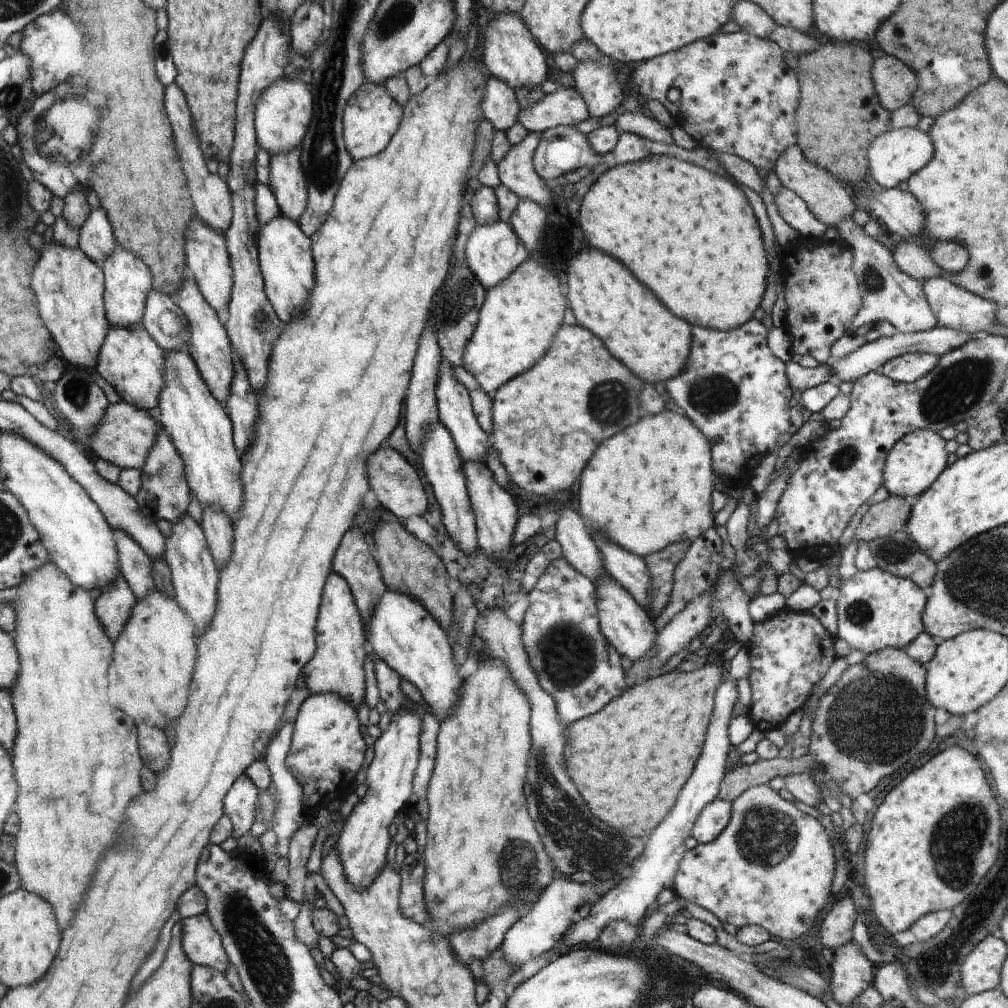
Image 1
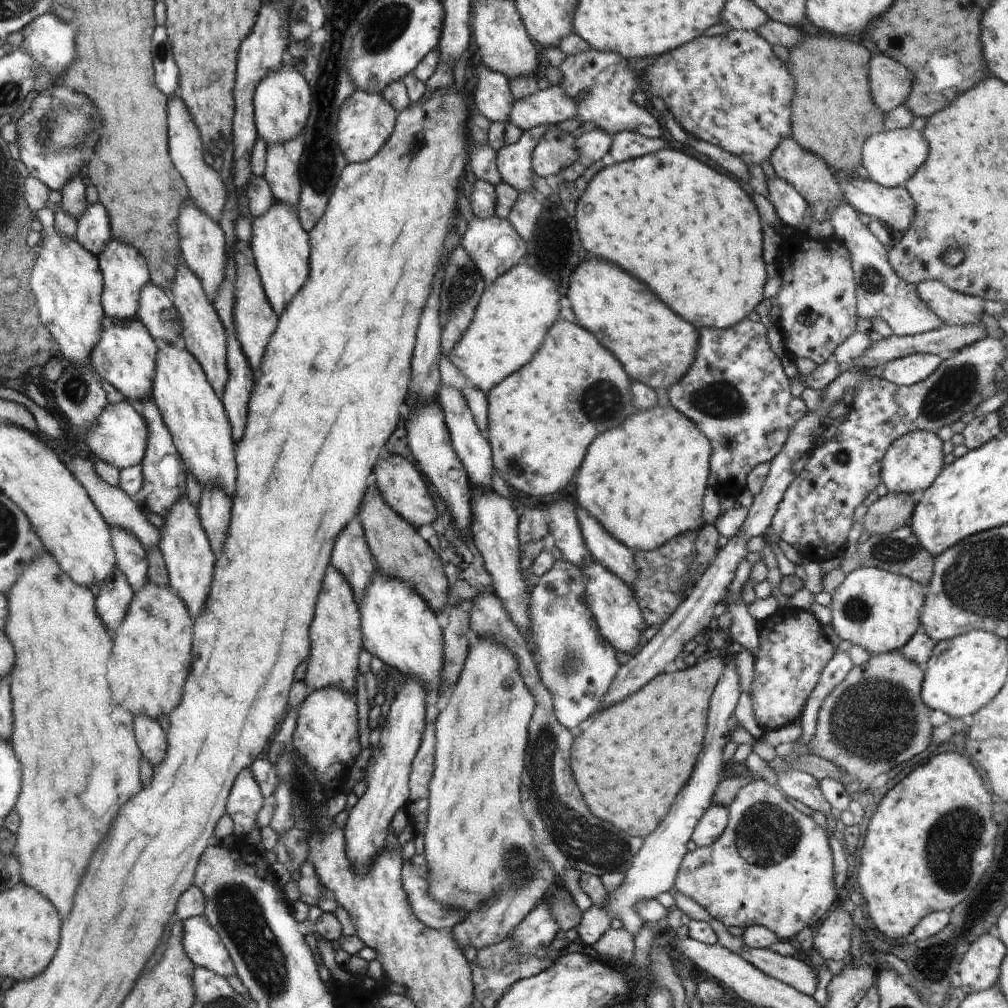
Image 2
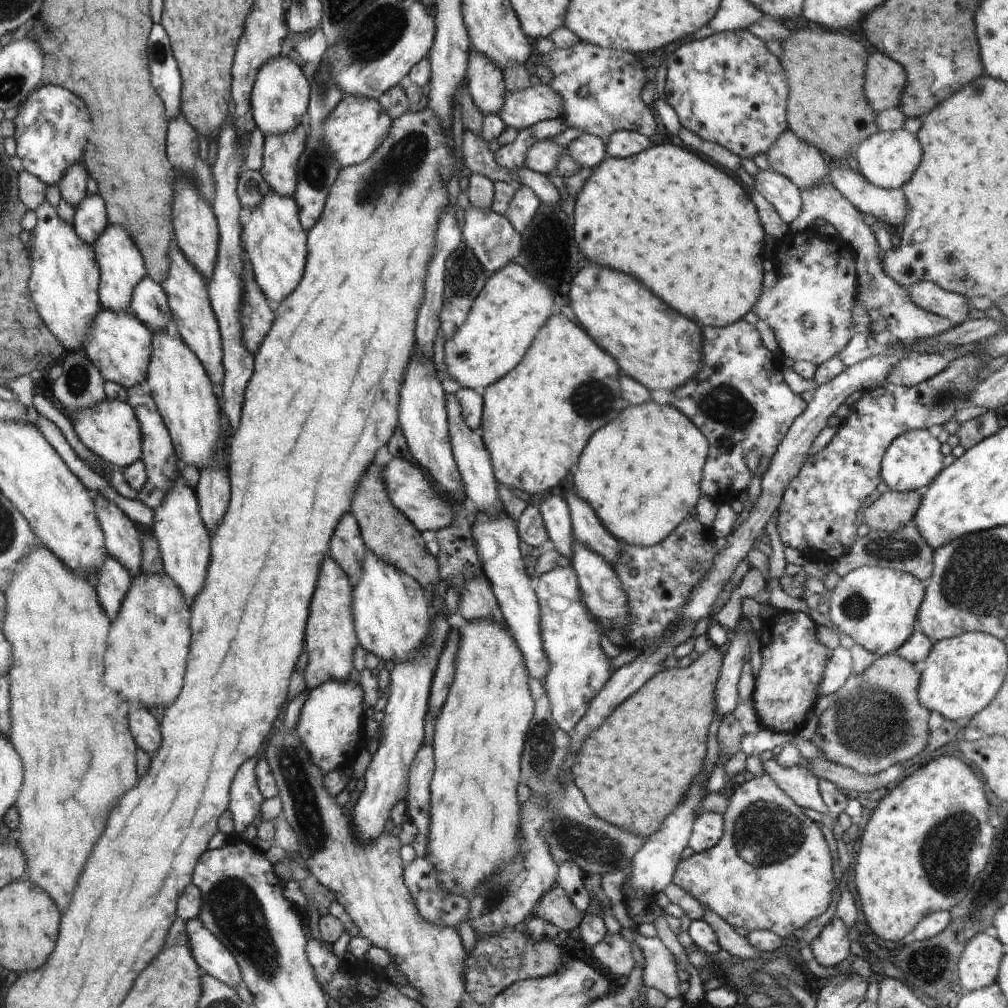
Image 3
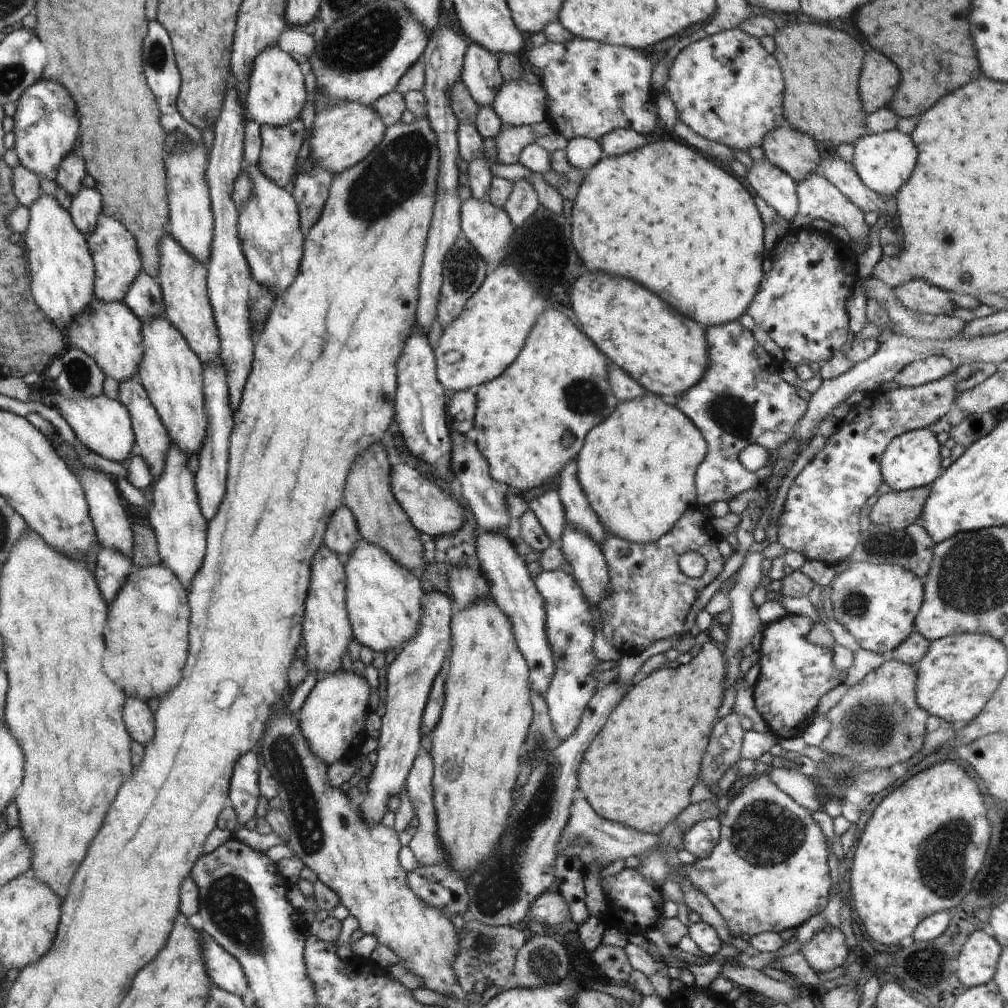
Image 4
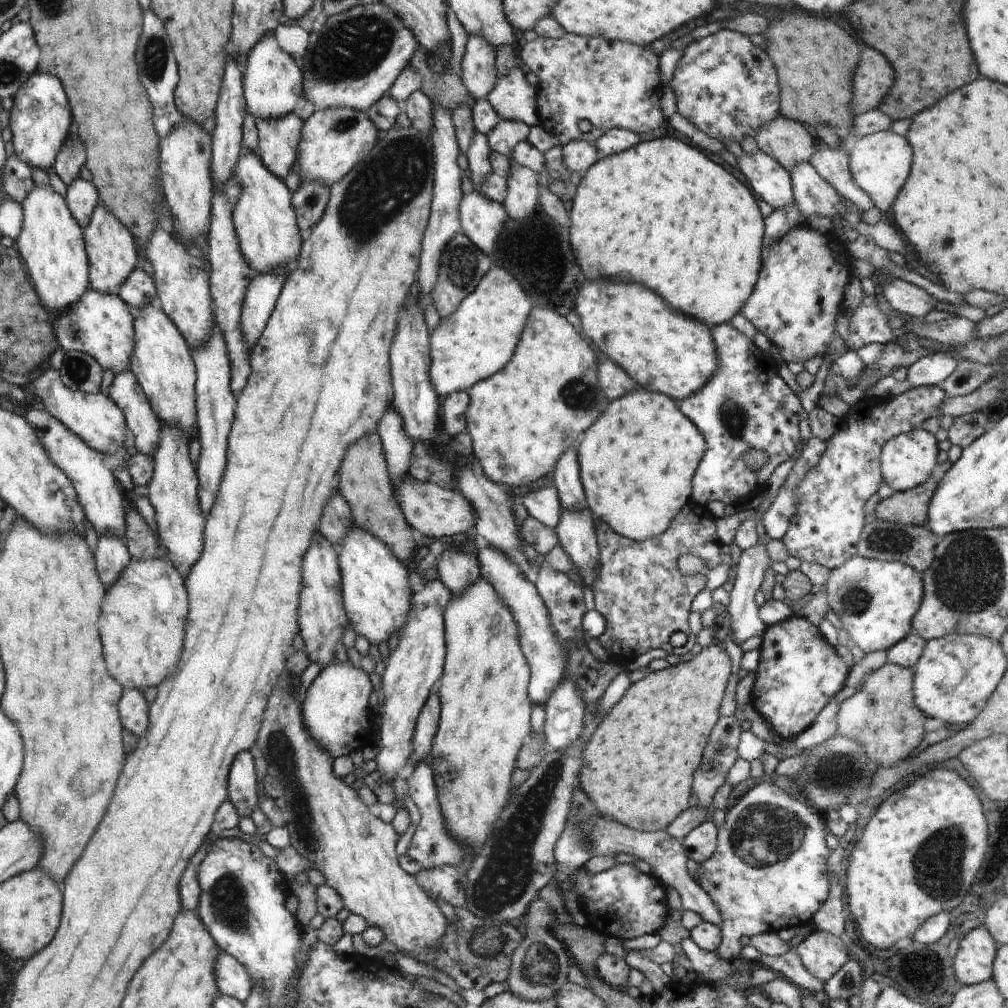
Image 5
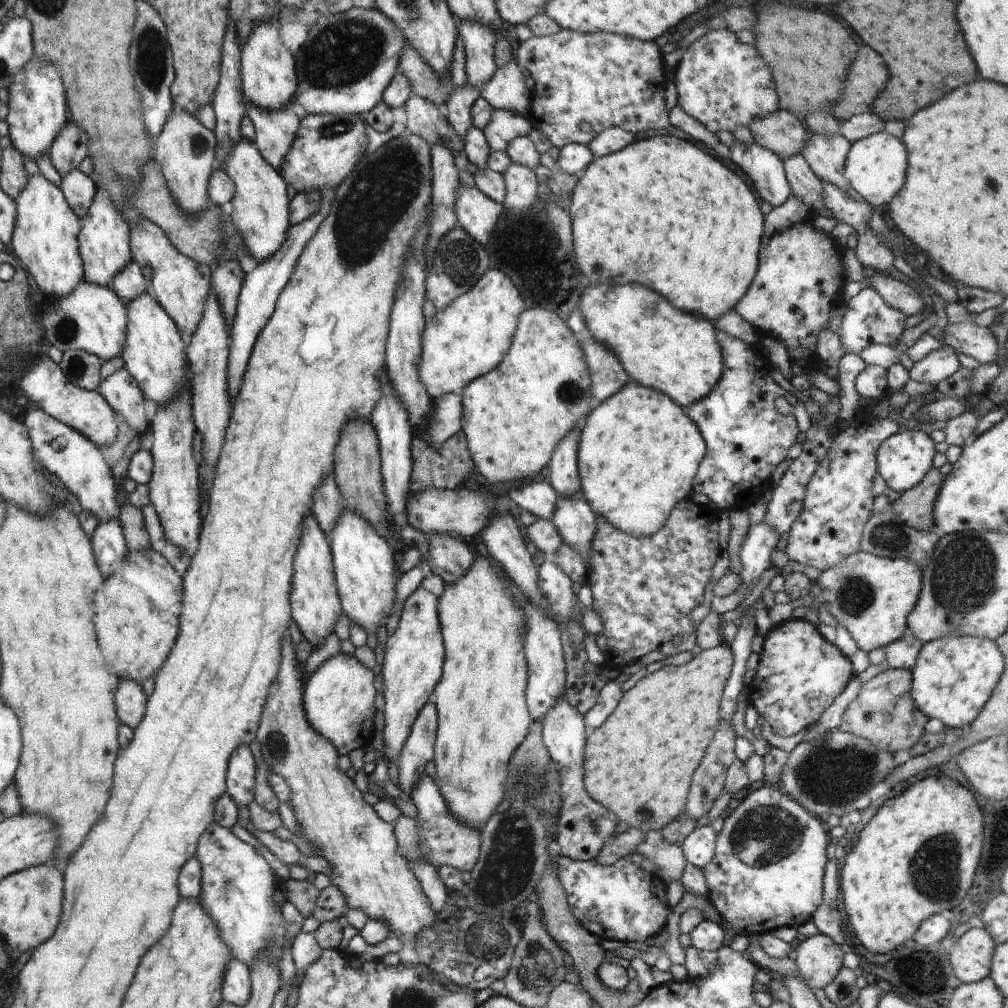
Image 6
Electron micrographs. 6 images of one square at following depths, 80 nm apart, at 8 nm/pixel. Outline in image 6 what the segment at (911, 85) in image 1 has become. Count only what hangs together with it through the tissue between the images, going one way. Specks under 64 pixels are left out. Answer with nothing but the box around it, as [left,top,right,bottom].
[831,45,889,123]

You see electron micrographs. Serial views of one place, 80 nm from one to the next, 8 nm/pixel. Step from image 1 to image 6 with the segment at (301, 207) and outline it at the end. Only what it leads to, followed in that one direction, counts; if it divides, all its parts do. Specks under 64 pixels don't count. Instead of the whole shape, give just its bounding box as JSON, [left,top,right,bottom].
[247,102,300,171]

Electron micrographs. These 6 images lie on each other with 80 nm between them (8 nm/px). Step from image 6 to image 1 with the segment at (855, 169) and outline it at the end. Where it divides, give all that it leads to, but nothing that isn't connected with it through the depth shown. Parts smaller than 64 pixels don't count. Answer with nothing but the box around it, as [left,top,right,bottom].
[867,127,935,189]

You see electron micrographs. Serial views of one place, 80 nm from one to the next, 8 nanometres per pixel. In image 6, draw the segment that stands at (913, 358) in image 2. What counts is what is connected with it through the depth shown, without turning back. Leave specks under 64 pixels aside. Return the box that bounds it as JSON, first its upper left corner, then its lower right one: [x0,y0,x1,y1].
[909,345,962,388]

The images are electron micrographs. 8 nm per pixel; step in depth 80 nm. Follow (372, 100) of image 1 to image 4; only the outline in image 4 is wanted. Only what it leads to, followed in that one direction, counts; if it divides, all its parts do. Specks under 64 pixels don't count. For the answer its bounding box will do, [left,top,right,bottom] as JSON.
[310,100,387,176]

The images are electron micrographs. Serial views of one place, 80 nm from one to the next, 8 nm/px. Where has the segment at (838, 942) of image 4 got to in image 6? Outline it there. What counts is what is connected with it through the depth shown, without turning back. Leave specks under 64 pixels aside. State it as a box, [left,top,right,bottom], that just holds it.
[794,933,844,988]

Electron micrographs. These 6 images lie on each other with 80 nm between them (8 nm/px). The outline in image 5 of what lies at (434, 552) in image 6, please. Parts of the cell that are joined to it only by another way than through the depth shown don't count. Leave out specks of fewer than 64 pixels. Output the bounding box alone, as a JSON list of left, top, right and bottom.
[437,548,481,595]

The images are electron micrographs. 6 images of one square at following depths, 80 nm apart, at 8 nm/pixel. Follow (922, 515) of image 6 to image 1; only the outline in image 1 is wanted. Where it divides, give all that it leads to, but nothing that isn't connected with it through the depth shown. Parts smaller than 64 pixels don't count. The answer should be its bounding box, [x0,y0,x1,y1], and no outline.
[855,495,911,544]

